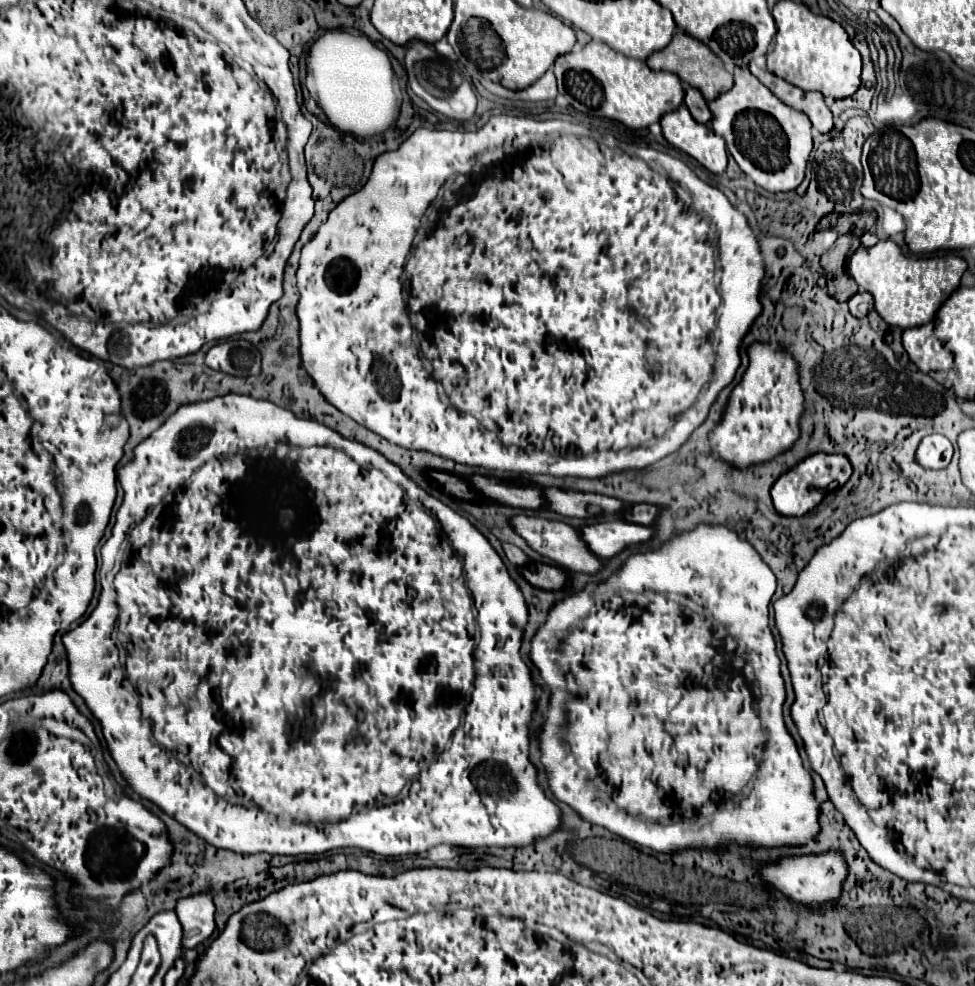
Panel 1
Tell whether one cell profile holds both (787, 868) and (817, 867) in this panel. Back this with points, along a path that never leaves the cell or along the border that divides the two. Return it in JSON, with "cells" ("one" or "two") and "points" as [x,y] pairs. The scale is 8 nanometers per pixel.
{"cells":"one","points":[[802,871]]}

